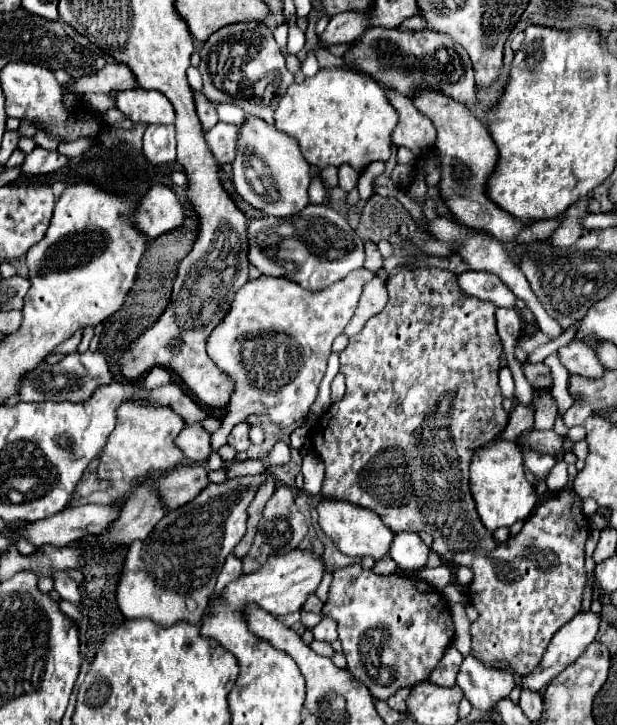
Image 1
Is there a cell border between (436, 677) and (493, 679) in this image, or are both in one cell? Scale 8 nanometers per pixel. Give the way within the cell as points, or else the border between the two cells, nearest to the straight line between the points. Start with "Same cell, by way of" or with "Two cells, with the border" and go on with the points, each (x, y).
Two cells, with the border (457, 684), (456, 681), (458, 671), (460, 670), (460, 665), (463, 663), (463, 660), (465, 658)

